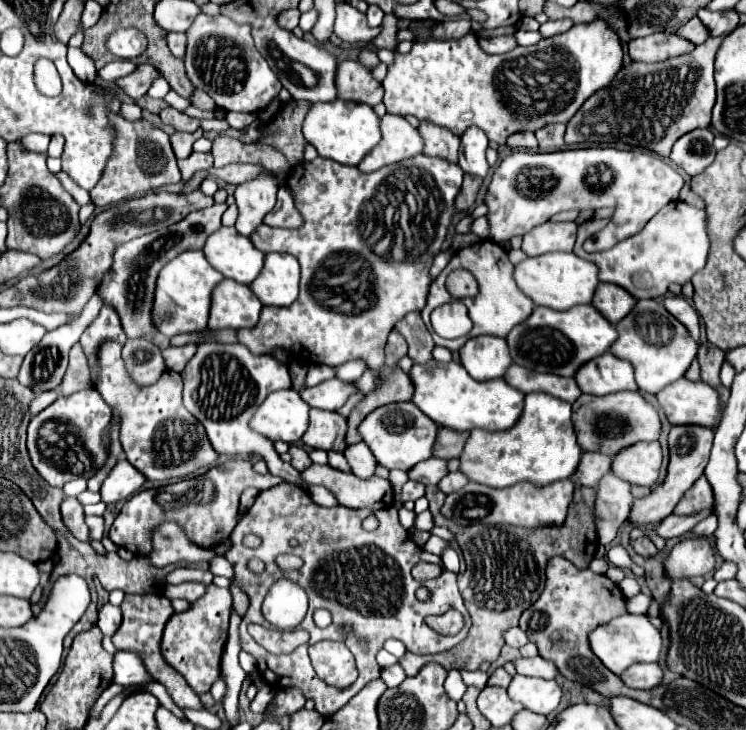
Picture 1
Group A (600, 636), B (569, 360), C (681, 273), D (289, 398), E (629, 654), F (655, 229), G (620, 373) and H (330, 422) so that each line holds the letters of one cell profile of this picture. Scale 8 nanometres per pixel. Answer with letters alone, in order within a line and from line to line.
A E
B
C F
D
G
H

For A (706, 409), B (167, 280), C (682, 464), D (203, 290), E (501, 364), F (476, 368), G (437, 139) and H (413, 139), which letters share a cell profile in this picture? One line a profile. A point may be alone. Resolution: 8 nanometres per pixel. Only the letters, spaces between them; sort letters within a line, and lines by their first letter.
A
B D
C
E F
G
H

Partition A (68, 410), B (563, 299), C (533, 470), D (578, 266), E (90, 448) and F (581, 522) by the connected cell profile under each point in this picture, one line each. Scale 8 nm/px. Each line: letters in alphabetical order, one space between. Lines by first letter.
A E
B D
C
F

